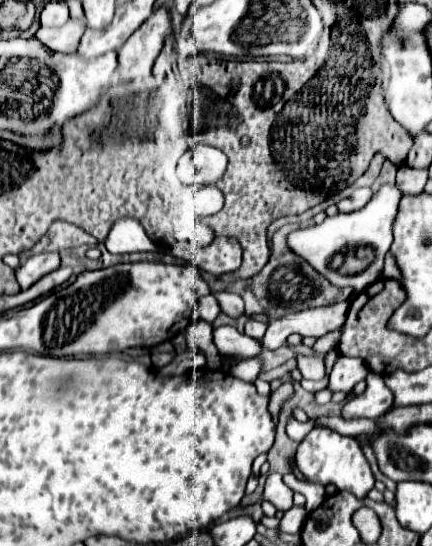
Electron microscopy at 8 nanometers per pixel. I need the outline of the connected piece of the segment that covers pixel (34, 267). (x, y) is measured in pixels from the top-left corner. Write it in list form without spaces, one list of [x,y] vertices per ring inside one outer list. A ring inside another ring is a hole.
[[[42,252],[42,254],[34,254],[26,260],[26,264],[20,264],[16,268],[16,280],[20,284],[20,288],[28,290],[34,282],[38,282],[42,276],[46,276],[48,272],[56,270],[60,266],[60,256],[58,252]]]

